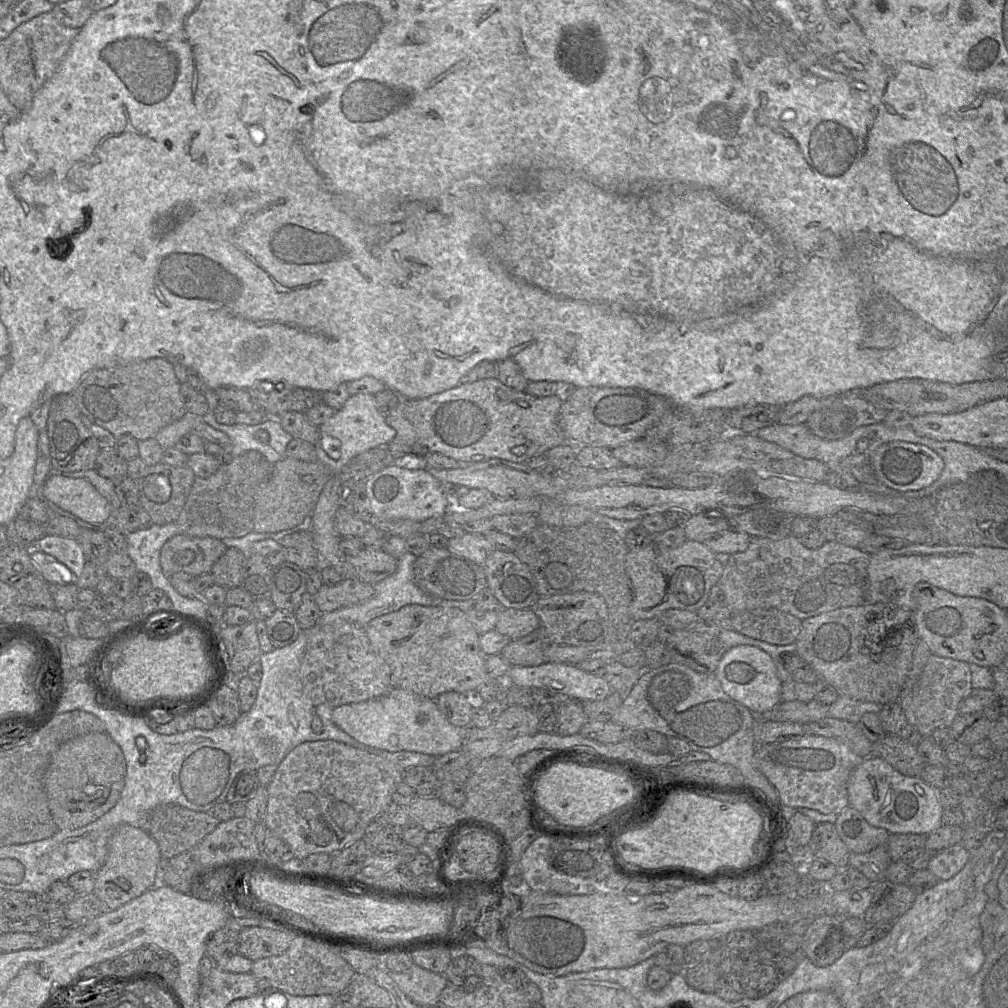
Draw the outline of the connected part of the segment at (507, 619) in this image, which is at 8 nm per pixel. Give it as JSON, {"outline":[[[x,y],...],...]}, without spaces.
{"outline":[[[532,608],[500,609],[495,630],[516,640],[529,635],[540,627],[540,620]]]}

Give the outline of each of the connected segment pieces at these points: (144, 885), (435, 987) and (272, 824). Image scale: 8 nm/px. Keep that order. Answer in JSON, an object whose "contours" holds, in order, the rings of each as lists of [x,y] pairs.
{"contours":[[[[131,825],[120,826],[109,839],[108,853],[104,865],[95,873],[93,893],[107,905],[107,909],[115,910],[119,908],[154,886],[156,871],[161,858],[158,843],[147,831]]],[[[414,963],[404,972],[391,972],[391,978],[405,995],[421,1007],[437,1005],[442,990],[448,985],[443,974],[426,970]]],[[[334,740],[304,742],[292,749],[277,766],[277,770],[267,787],[268,802],[263,823],[276,836],[284,840],[292,848],[295,858],[304,860],[311,854],[334,854],[337,851],[345,848],[347,845],[364,838],[368,825],[376,816],[378,816],[381,812],[385,811],[392,803],[392,794],[394,793],[397,784],[402,780],[403,770],[404,769],[399,769],[398,767],[396,767],[395,764],[387,761],[380,756],[371,754],[365,750],[361,750]]]]}

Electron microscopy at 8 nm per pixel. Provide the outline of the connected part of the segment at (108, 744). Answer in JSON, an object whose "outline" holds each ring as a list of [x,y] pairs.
{"outline":[[[90,732],[62,743],[44,775],[51,816],[60,829],[76,829],[115,806],[124,788],[126,760],[120,746],[104,732]]]}

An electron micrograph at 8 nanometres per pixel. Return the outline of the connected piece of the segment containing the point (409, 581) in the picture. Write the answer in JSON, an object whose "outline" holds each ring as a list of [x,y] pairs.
{"outline":[[[407,551],[398,558],[398,566],[396,571],[389,577],[377,582],[373,585],[374,593],[367,600],[355,605],[342,607],[340,609],[323,613],[319,618],[318,625],[331,625],[341,624],[345,622],[353,623],[358,627],[365,627],[371,620],[399,610],[400,608],[410,605],[418,604],[423,606],[441,606],[458,608],[464,612],[474,609],[474,599],[470,600],[449,600],[442,599],[433,595],[430,595],[420,589],[413,581],[413,564],[417,557],[411,552]]]}

